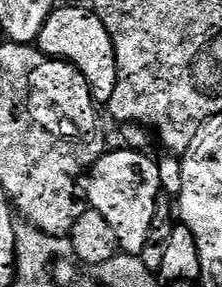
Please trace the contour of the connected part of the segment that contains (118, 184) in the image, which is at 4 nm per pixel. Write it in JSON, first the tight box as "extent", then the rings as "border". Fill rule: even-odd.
{"extent":[84,150,163,256],"border":[[[112,150],[103,153],[89,167],[90,179],[86,182],[84,198],[89,209],[100,212],[100,216],[108,220],[112,232],[116,232],[119,251],[141,256],[144,248],[150,244],[156,204],[163,197],[162,170],[148,155],[138,150]]]}

